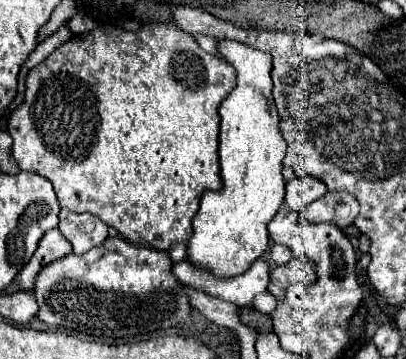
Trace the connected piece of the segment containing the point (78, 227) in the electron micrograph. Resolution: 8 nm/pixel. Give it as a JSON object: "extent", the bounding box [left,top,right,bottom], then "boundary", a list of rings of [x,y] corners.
{"extent":[58,209,108,255],"boundary":[[[66,209],[64,213],[60,213],[58,229],[74,247],[74,255],[86,253],[88,249],[104,243],[104,239],[108,237],[108,225],[98,217],[90,213],[72,213]]]}

